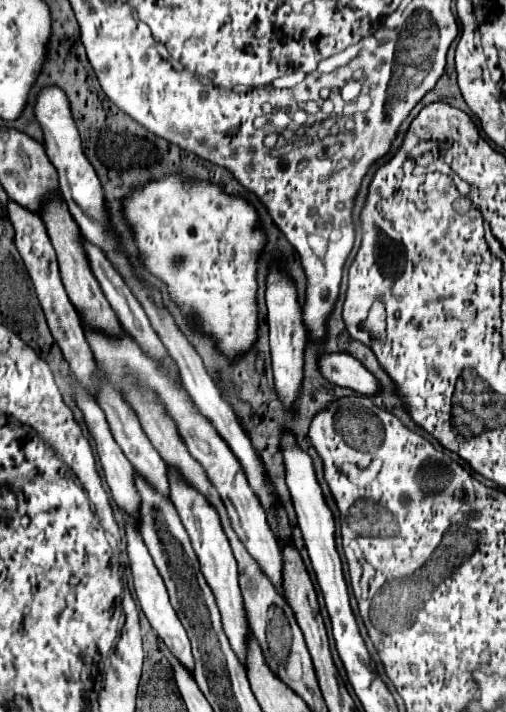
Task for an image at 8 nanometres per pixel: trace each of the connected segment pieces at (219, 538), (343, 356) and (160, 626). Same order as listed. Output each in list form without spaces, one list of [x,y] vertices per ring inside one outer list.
[[[171,469],[169,471],[169,483],[171,483],[171,501],[179,513],[179,519],[191,539],[193,551],[199,559],[201,565],[201,573],[207,581],[207,585],[211,587],[219,613],[221,613],[221,623],[223,623],[223,631],[231,643],[231,649],[235,651],[239,663],[247,663],[247,639],[249,639],[249,625],[247,625],[247,615],[245,615],[245,607],[243,607],[243,597],[239,591],[239,583],[237,583],[237,563],[235,557],[231,553],[229,541],[221,529],[219,523],[219,515],[217,511],[211,507],[211,503],[207,503],[207,499],[203,499],[203,495],[199,495],[193,487],[187,487],[183,481],[179,483],[179,475]]]
[[[347,353],[323,355],[319,365],[325,379],[329,379],[333,385],[347,387],[367,397],[375,397],[381,393],[381,383],[355,357]]]
[[[123,513],[123,521],[125,521],[125,531],[127,531],[127,553],[129,553],[129,561],[131,561],[131,573],[133,573],[133,583],[135,583],[135,593],[137,593],[137,599],[139,599],[139,605],[145,613],[145,617],[149,619],[151,627],[157,631],[157,635],[163,639],[165,647],[171,651],[171,655],[187,669],[193,673],[195,669],[195,663],[193,663],[193,655],[191,655],[191,645],[189,645],[189,639],[187,639],[187,633],[175,613],[175,609],[171,607],[169,603],[169,595],[167,595],[167,589],[165,589],[165,583],[141,539],[141,535],[135,531],[135,523],[129,515]]]

